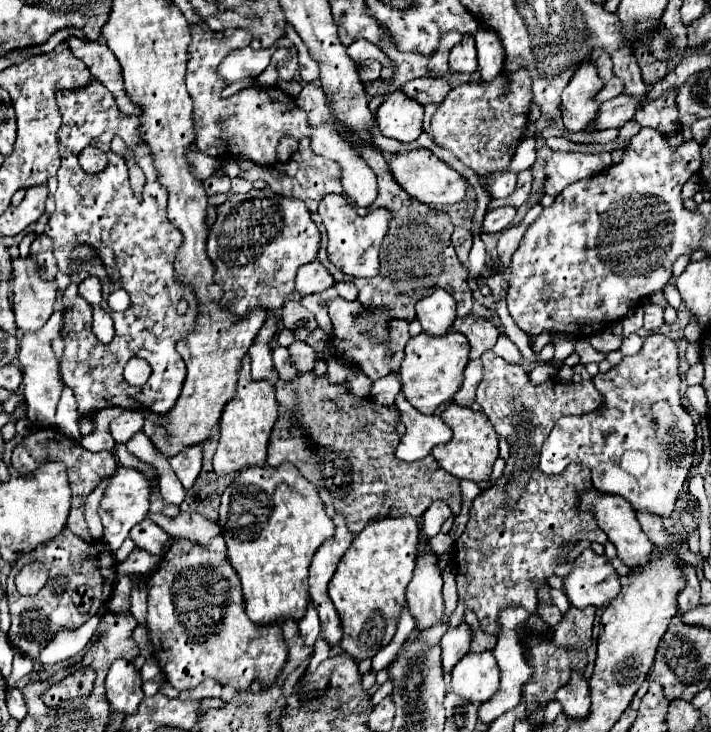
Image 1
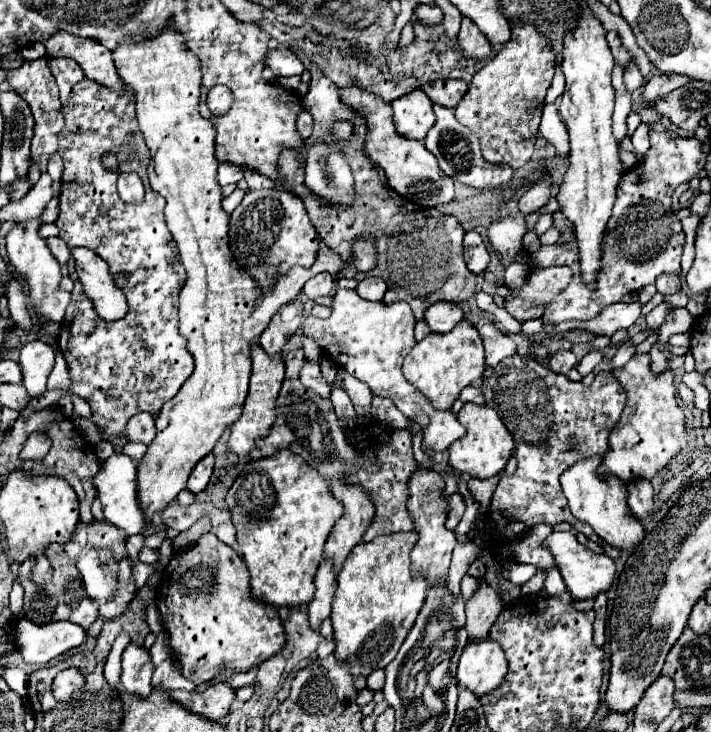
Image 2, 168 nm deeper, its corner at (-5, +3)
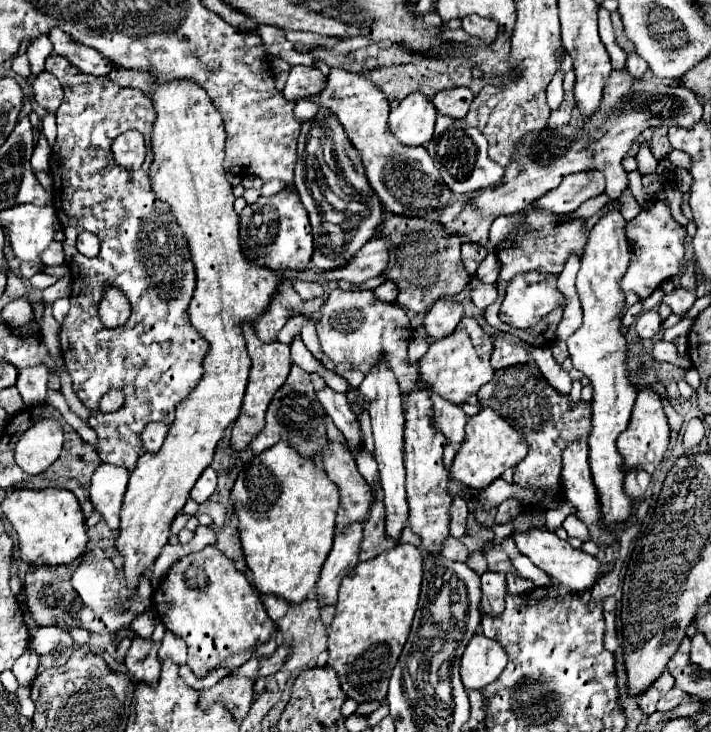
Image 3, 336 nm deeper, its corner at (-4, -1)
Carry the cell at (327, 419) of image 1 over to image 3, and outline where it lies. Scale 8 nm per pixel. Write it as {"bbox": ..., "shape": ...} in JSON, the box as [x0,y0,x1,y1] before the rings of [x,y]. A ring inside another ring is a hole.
{"bbox":[250,365,328,459],"shape":[[[292,365],[286,383],[272,397],[268,411],[266,411],[266,427],[262,429],[258,437],[254,437],[254,441],[250,443],[250,449],[254,453],[262,453],[268,447],[276,445],[280,439],[286,441],[290,447],[294,447],[306,459],[310,457],[314,459],[316,455],[320,455],[322,447],[328,443],[326,429],[324,429],[324,409],[318,403],[316,391],[312,389],[310,375],[302,371],[298,365]]]}

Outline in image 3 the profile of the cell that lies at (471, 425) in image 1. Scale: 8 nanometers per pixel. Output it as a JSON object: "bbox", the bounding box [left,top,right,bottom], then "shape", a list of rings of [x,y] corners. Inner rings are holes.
{"bbox":[450,409,528,491],"shape":[[[482,409],[478,415],[470,417],[466,425],[466,439],[462,441],[462,447],[454,457],[450,475],[452,479],[478,491],[496,481],[508,467],[516,467],[520,459],[526,457],[526,453],[528,453],[526,439],[498,413],[494,413],[492,409]]]}

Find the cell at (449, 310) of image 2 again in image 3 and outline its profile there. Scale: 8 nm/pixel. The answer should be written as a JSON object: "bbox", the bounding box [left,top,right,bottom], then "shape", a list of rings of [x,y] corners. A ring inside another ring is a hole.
{"bbox":[424,299,464,339],"shape":[[[440,299],[428,309],[424,327],[432,339],[442,339],[442,337],[448,337],[456,329],[462,317],[464,317],[462,303],[454,299]]]}

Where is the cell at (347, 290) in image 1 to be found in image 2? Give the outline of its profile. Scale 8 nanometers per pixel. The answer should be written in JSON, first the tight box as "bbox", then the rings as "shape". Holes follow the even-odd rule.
{"bbox":[355,277,387,301],"shape":[[[363,277],[355,287],[355,291],[359,291],[359,297],[367,301],[381,301],[385,289],[387,289],[387,283],[381,277]]]}

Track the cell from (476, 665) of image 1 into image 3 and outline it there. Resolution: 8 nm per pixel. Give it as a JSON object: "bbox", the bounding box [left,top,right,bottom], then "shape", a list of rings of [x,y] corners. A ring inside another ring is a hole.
{"bbox":[460,633,508,691],"shape":[[[476,633],[470,639],[468,647],[464,649],[460,661],[460,675],[464,687],[468,691],[472,689],[482,691],[486,685],[498,679],[498,675],[506,667],[506,661],[508,661],[506,651],[494,639]]]}

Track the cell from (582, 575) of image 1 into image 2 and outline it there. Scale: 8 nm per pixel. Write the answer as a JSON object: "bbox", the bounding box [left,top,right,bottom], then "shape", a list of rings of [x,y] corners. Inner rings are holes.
{"bbox":[545,533,615,601],"shape":[[[551,533],[545,539],[545,545],[549,547],[549,551],[553,553],[557,567],[563,575],[563,581],[567,585],[567,589],[571,591],[571,595],[577,601],[585,601],[585,599],[593,599],[597,597],[597,593],[605,593],[611,589],[613,585],[613,577],[615,577],[615,563],[611,557],[607,555],[597,555],[593,553],[589,547],[581,545],[573,533]]]}

